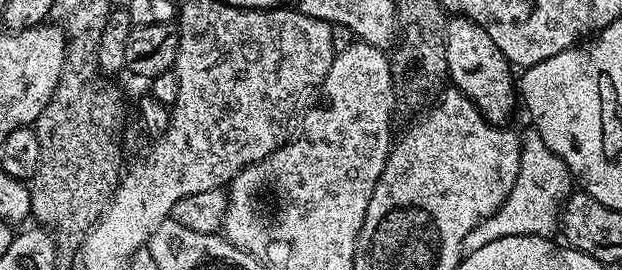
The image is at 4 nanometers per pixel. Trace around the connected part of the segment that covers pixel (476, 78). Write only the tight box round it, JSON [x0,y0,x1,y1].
[445,16,519,126]

